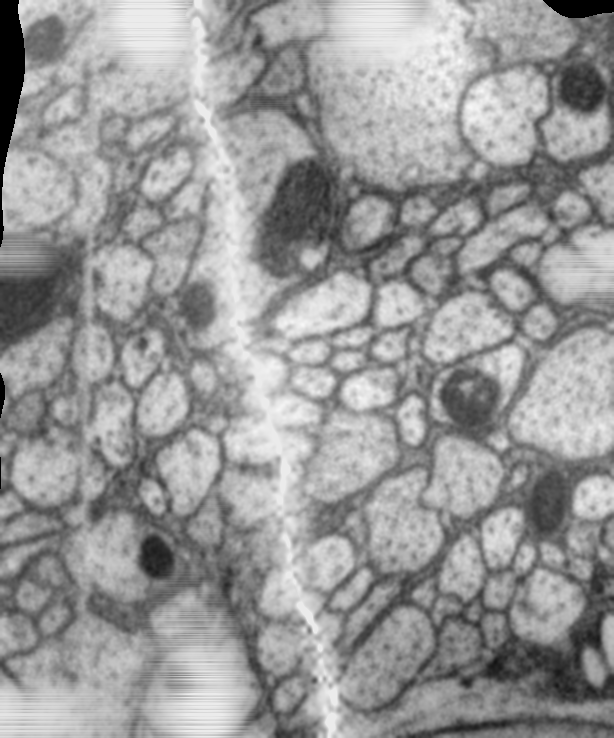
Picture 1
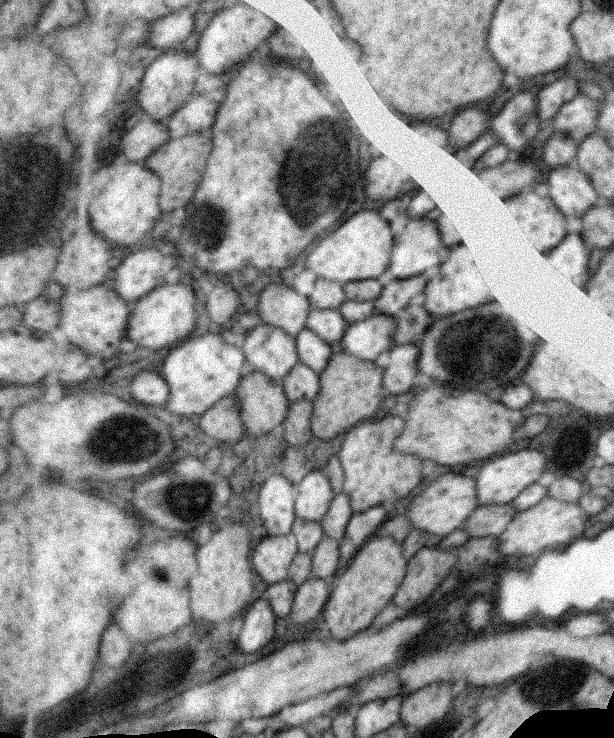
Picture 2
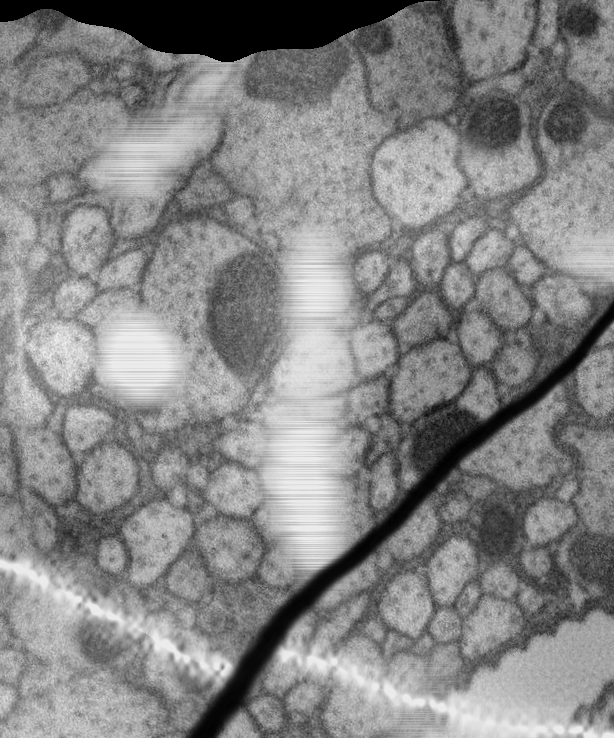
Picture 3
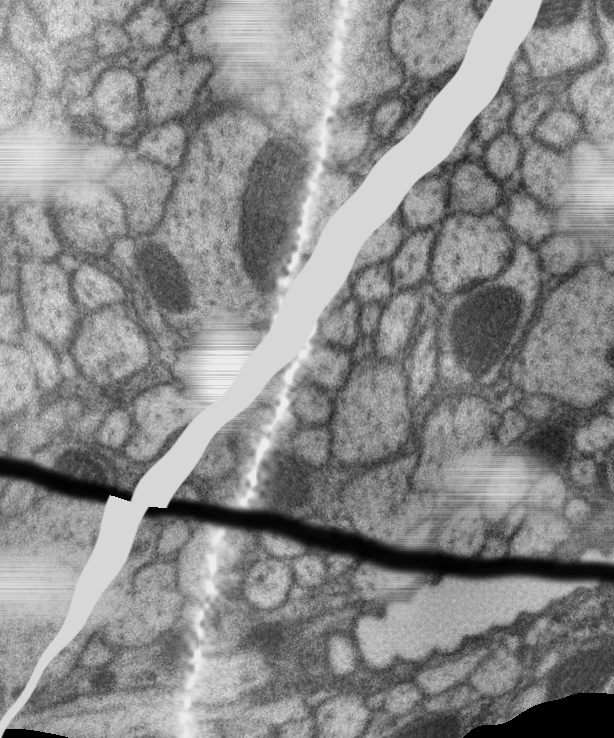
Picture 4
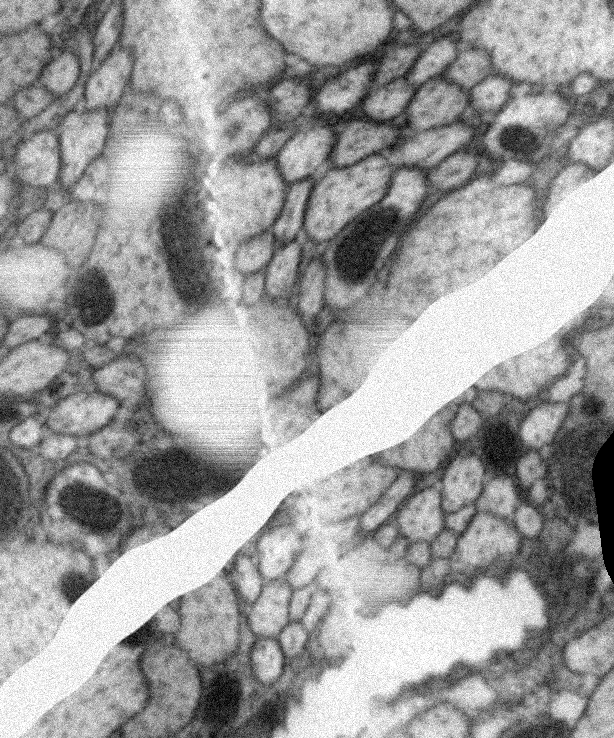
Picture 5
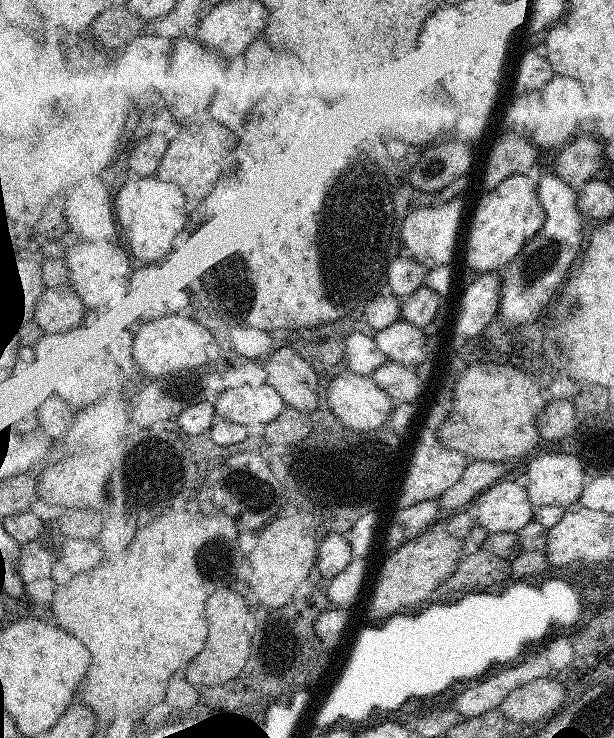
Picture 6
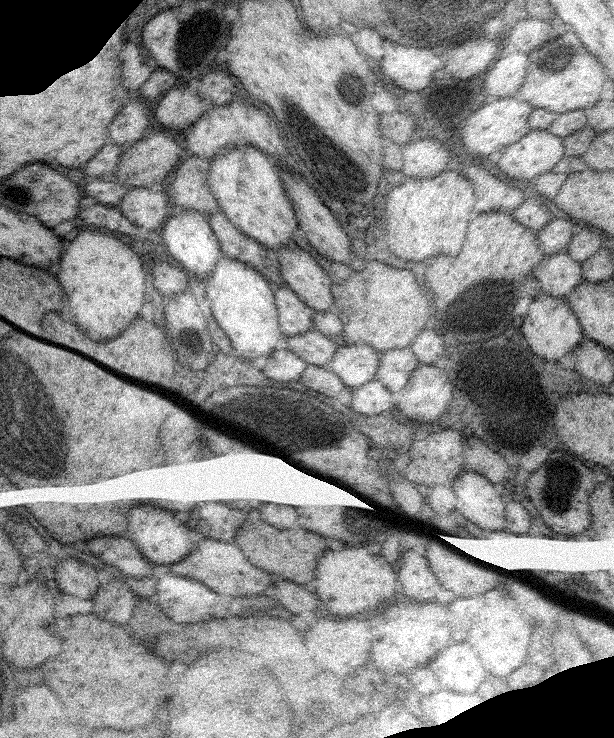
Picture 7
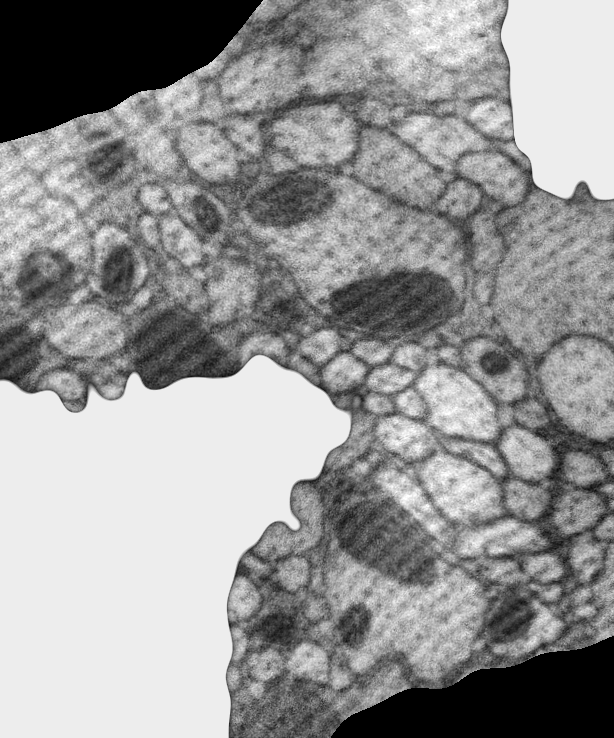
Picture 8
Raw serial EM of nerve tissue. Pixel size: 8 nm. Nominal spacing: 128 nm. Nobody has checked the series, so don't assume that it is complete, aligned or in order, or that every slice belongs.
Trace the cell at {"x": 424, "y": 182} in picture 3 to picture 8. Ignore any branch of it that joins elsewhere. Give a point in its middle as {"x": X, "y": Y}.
{"x": 587, "y": 389}

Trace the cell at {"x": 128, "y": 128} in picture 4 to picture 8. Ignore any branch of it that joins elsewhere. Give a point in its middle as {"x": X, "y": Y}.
{"x": 496, "y": 120}

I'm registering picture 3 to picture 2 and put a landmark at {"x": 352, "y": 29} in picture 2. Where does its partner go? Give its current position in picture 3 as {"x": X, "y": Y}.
{"x": 238, "y": 173}

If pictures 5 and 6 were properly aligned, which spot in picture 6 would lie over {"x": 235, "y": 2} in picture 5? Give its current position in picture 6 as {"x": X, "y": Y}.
{"x": 400, "y": 24}

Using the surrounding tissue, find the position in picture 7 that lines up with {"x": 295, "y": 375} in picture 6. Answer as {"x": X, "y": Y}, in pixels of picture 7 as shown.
{"x": 422, "y": 461}

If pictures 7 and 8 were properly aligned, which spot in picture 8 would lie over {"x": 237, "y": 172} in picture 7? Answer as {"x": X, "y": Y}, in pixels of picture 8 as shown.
{"x": 470, "y": 496}

